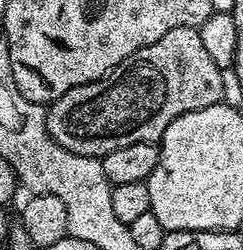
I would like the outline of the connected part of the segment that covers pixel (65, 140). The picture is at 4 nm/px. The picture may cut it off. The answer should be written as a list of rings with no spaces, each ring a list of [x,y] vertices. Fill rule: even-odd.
[[[193,26],[173,28],[173,32],[165,32],[161,40],[130,54],[120,66],[113,67],[104,78],[98,78],[89,84],[81,84],[65,92],[65,96],[61,96],[46,107],[47,130],[51,133],[51,139],[69,152],[100,160],[109,152],[125,148],[128,144],[158,143],[165,128],[173,124],[173,120],[169,118],[173,119],[173,116],[176,116],[175,112],[181,112],[179,111],[181,106],[169,104],[167,108],[163,108],[161,114],[157,114],[157,102],[155,98],[151,100],[155,74],[159,80],[169,72],[167,62],[179,62],[179,48],[181,48],[179,38],[185,38],[185,50],[187,50],[183,56],[183,64],[187,64],[191,72],[193,70],[209,72],[211,70],[207,60],[209,52],[204,47],[203,41],[200,40],[197,44],[195,40],[187,40],[195,38],[198,34],[198,29]],[[147,86],[151,86],[151,90]]]

